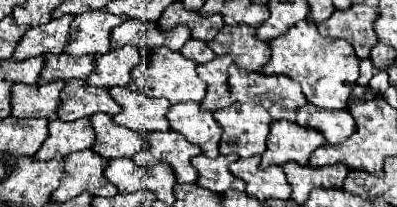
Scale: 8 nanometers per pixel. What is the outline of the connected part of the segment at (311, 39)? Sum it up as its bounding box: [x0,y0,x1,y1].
[261,21,359,109]

